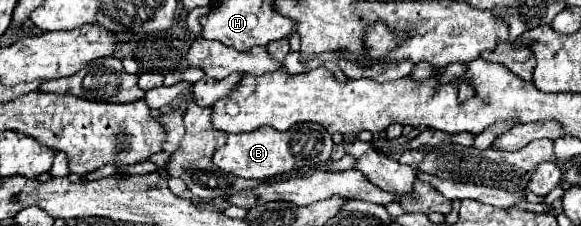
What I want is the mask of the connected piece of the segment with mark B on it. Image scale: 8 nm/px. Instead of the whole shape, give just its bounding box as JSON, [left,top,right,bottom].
[212,123,332,179]

